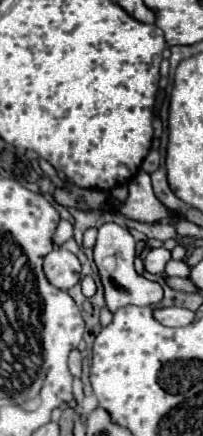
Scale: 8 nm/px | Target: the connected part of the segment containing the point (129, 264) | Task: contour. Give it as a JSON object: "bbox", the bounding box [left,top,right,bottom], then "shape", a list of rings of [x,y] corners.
{"bbox":[93,224,163,312],"shape":[[[103,224],[99,228],[99,236],[97,236],[97,244],[93,248],[95,252],[95,264],[105,288],[105,304],[111,312],[115,312],[117,308],[123,306],[151,306],[161,302],[163,298],[163,288],[157,282],[145,280],[143,276],[139,276],[133,268],[133,260],[135,260],[135,238],[129,234],[129,230],[121,228],[119,224]]]}

